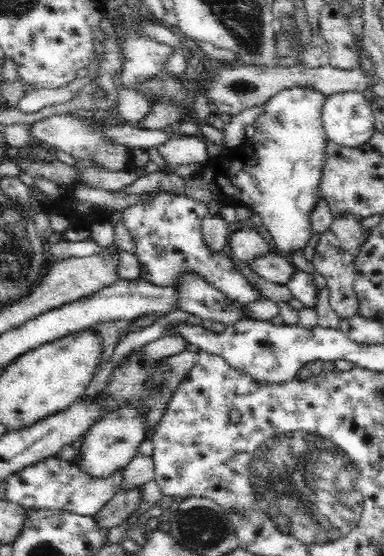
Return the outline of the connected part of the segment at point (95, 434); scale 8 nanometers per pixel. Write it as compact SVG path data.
M121 404L117 411L89 426L78 455L82 459L79 466L93 478L105 478L106 475L122 470L138 453L138 443L147 438L144 425L142 409L135 408L135 404Z

